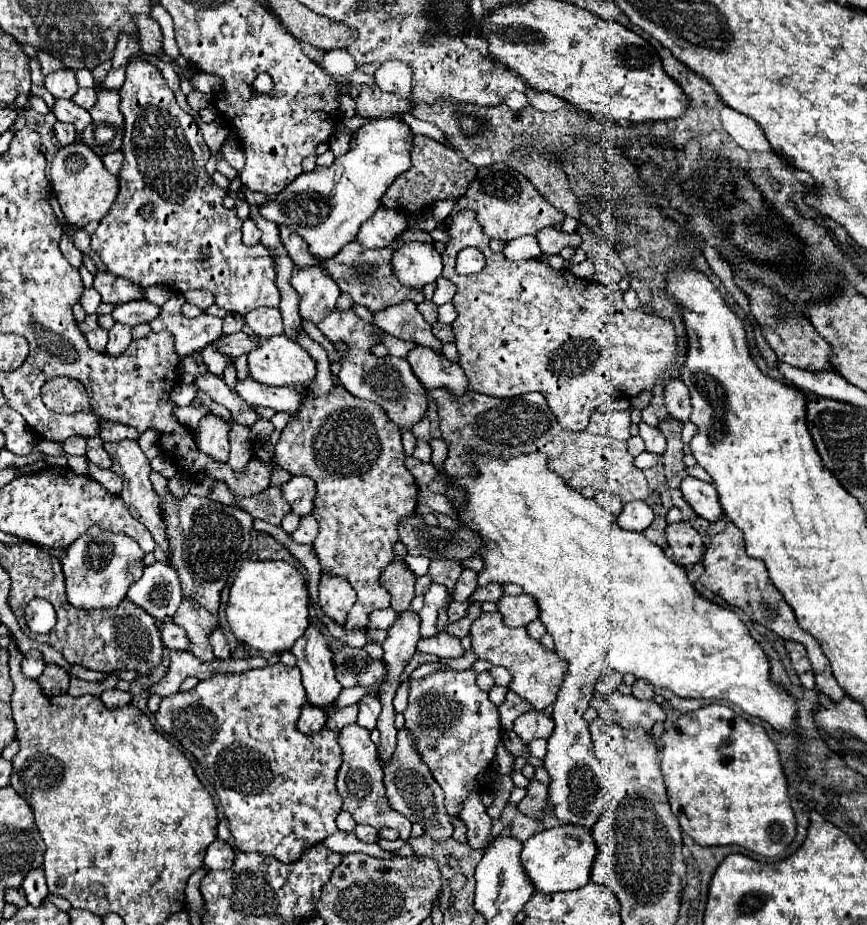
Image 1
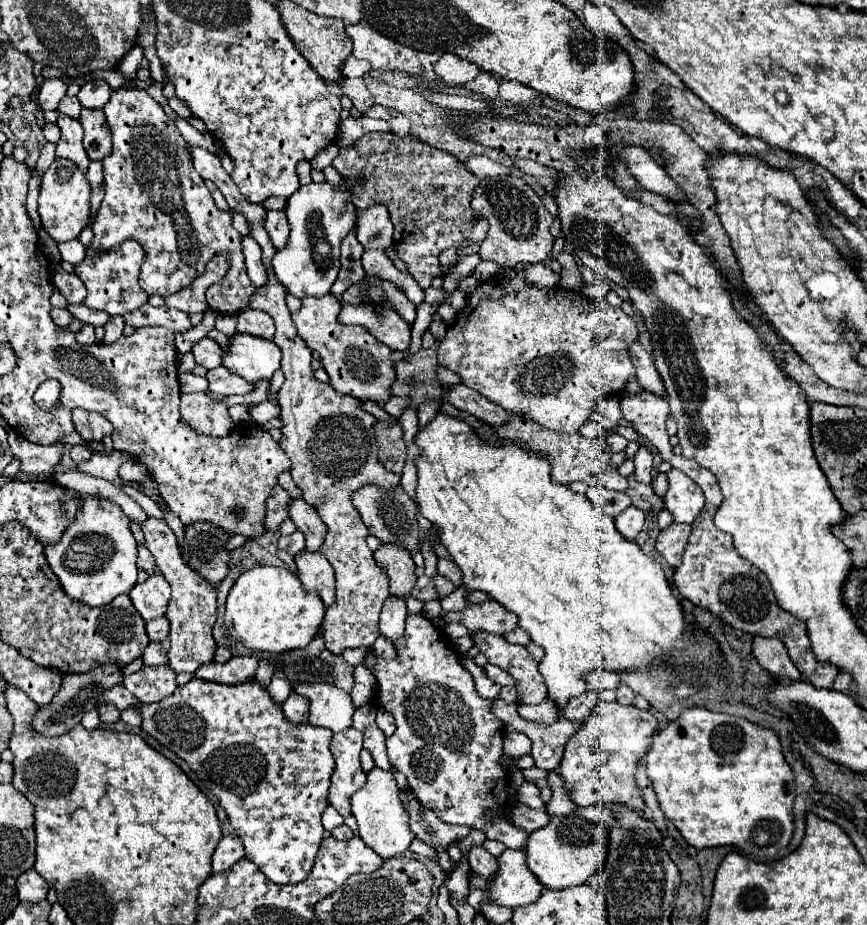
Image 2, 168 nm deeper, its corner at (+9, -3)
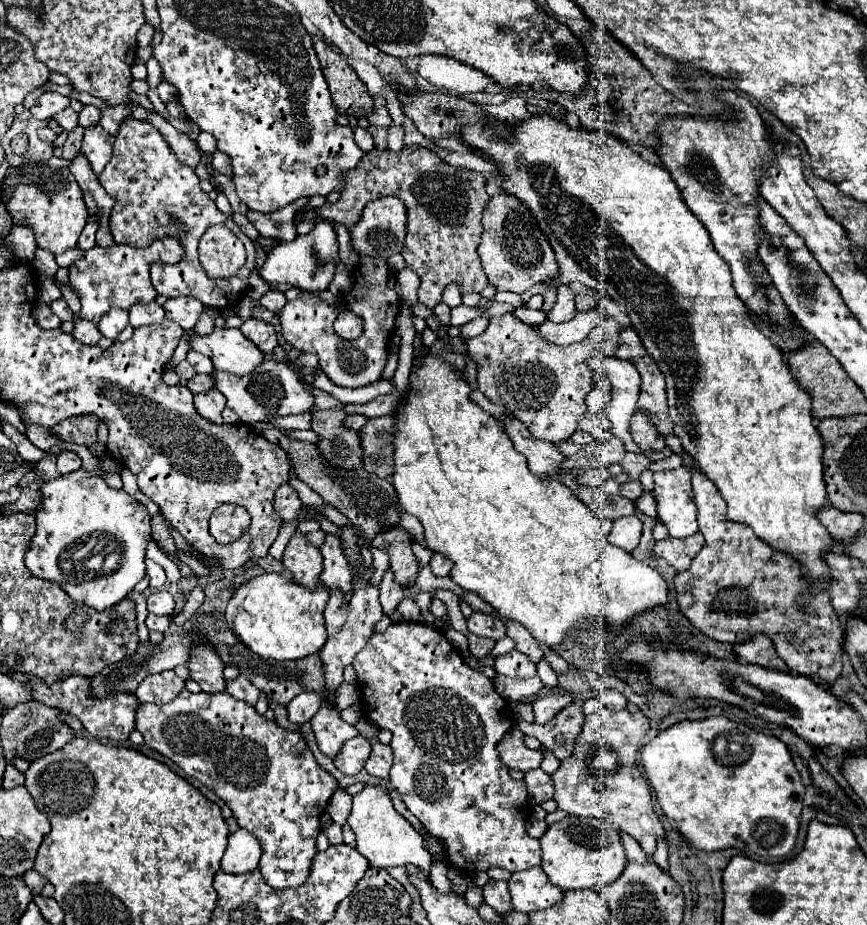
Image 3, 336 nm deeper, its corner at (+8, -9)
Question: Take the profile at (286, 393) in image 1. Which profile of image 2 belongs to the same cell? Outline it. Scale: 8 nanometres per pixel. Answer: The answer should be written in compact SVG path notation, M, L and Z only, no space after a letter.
M224 367L210 369L206 373L206 379L208 379L208 389L214 395L230 397L230 395L244 395L252 391L252 383L244 381L242 377L236 377L234 373L228 373L228 369Z

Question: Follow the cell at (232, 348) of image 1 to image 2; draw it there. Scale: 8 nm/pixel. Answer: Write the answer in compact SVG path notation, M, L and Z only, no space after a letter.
M208 337L200 339L194 347L192 347L192 355L196 359L196 365L202 365L206 369L214 369L220 367L220 345Z

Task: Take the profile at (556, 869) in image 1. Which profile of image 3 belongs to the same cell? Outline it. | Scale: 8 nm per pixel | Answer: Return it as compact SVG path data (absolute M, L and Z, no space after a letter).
M565 817L545 831L539 839L543 849L541 869L545 871L549 883L567 889L599 889L617 879L627 863L619 833L615 827L601 819L585 819L585 817Z

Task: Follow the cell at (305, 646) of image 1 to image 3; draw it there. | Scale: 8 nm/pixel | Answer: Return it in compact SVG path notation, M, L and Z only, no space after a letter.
M327 705L317 711L317 715L311 719L311 725L319 749L329 757L337 755L343 741L359 735L353 725L343 721L343 717L335 707L327 707Z

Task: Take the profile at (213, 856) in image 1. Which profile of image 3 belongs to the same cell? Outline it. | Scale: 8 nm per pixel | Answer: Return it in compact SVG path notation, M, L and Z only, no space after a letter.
M239 829L229 835L229 845L221 859L221 869L229 873L253 871L257 869L259 859L261 859L261 847L257 839L249 831Z

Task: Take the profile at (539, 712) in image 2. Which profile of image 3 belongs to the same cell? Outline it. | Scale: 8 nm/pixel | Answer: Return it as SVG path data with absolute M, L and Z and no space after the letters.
M549 695L543 699L533 701L533 713L535 713L535 723L547 723L549 719L553 719L563 707L567 707L569 703L573 703L571 695Z

